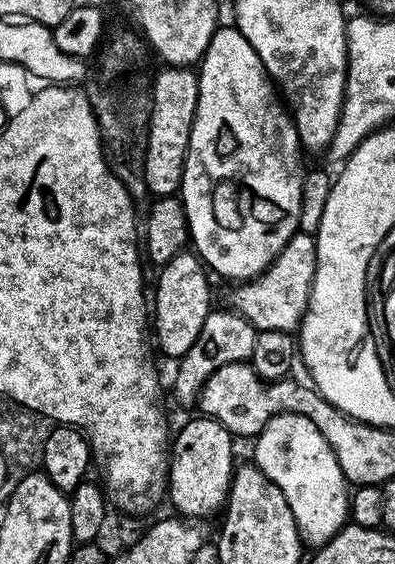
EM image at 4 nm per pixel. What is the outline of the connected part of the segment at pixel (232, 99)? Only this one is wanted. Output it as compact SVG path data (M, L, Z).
M235 27L217 28L210 39L209 46L206 47L204 56L198 62L198 103L196 104L196 114L194 123L190 131L190 143L188 144L188 154L184 164L184 174L180 184L178 194L186 207L186 219L188 220L188 236L190 245L198 254L201 261L213 274L220 277L229 277L232 283L243 283L264 272L270 267L270 263L286 247L286 243L298 232L300 228L300 208L302 207L302 183L304 182L305 166L300 166L300 153L302 146L300 136L296 130L296 125L292 122L291 112L282 104L278 96L277 86L271 77L268 76L266 67L262 59L258 59L258 51L246 43L246 39L241 35L239 29Z

